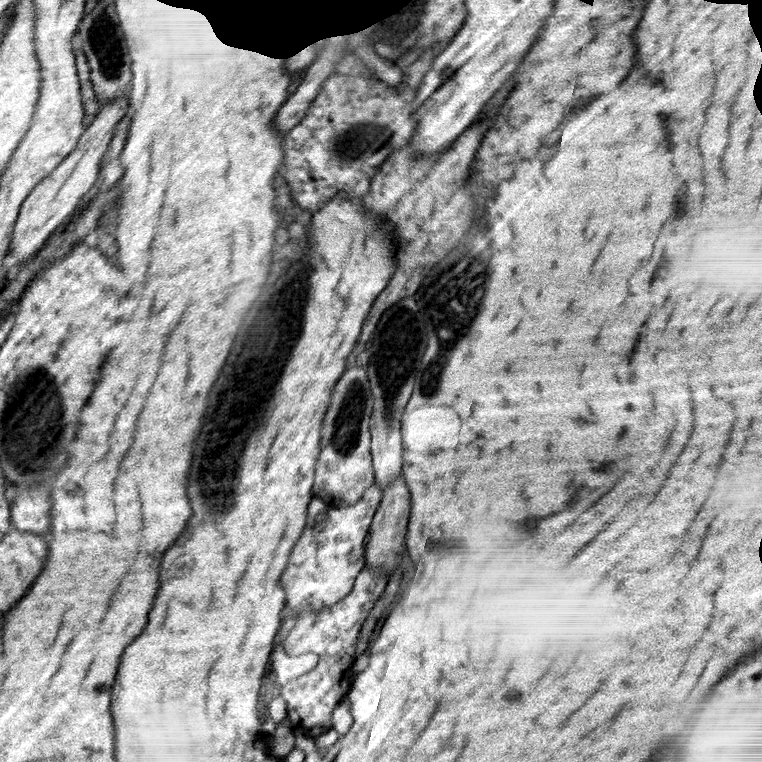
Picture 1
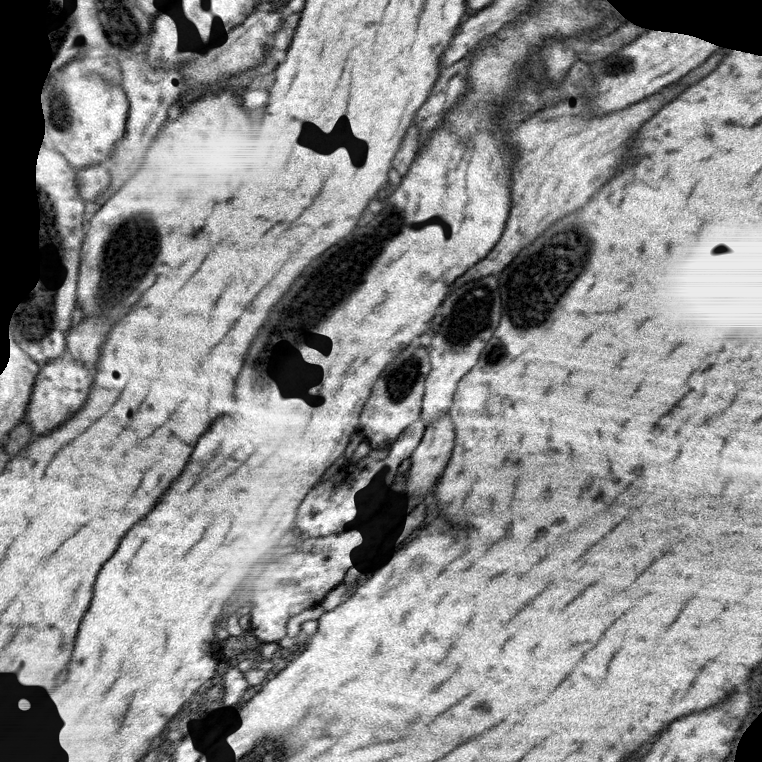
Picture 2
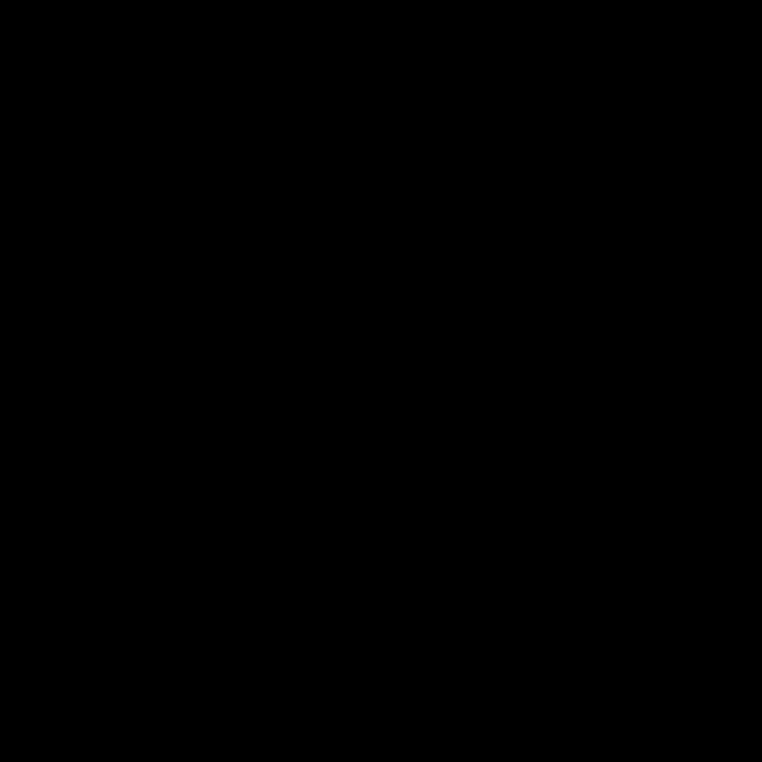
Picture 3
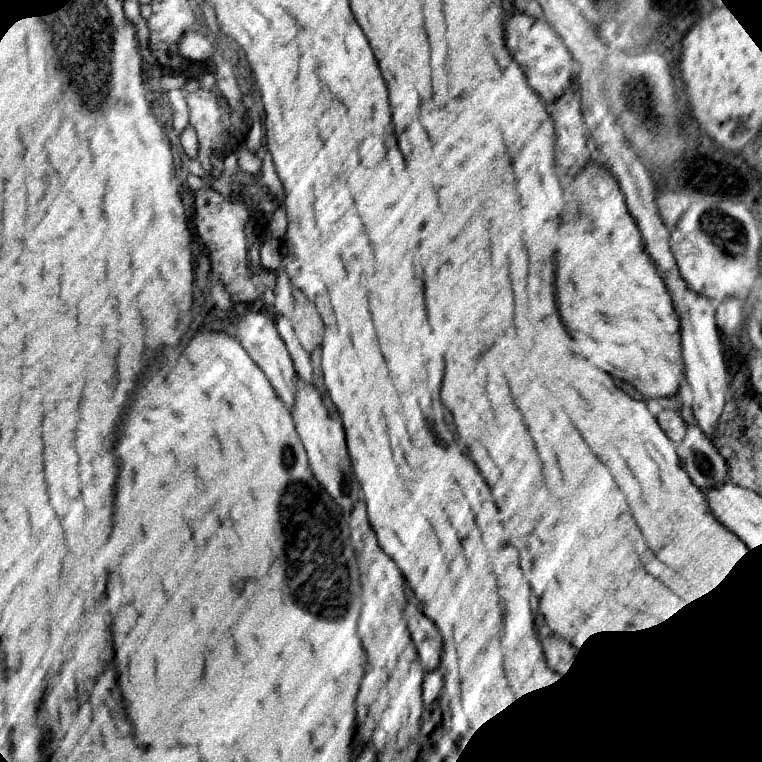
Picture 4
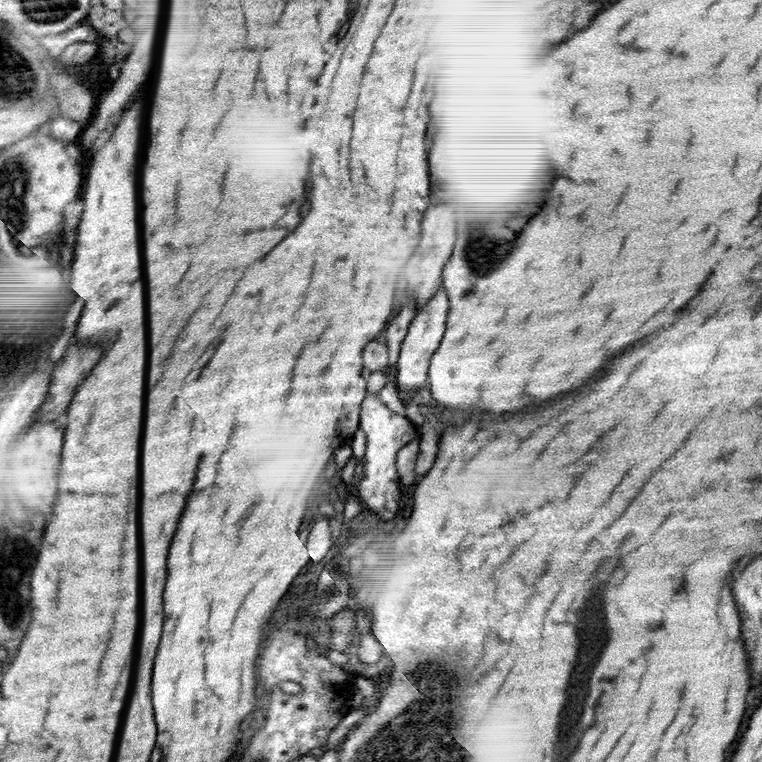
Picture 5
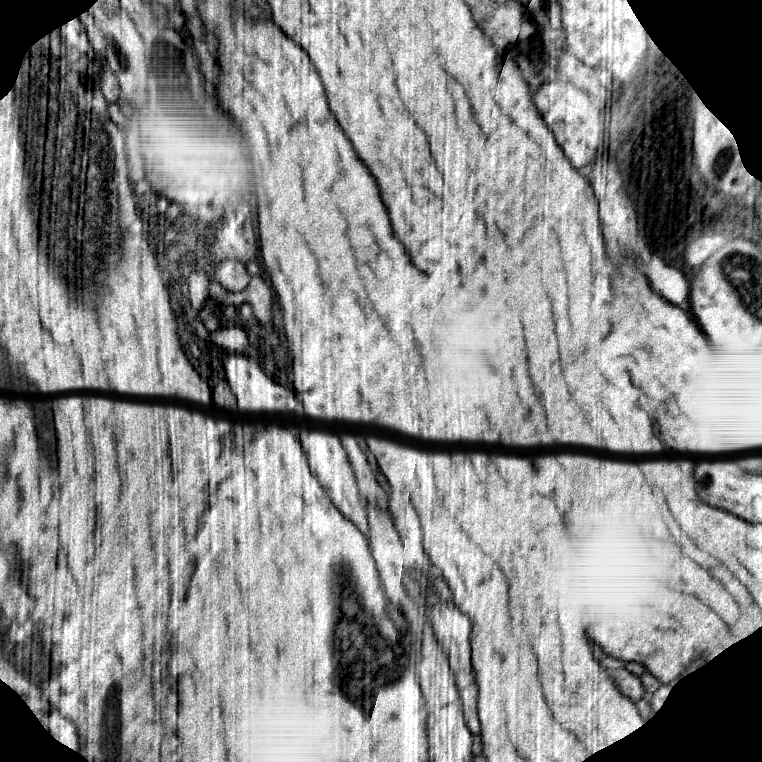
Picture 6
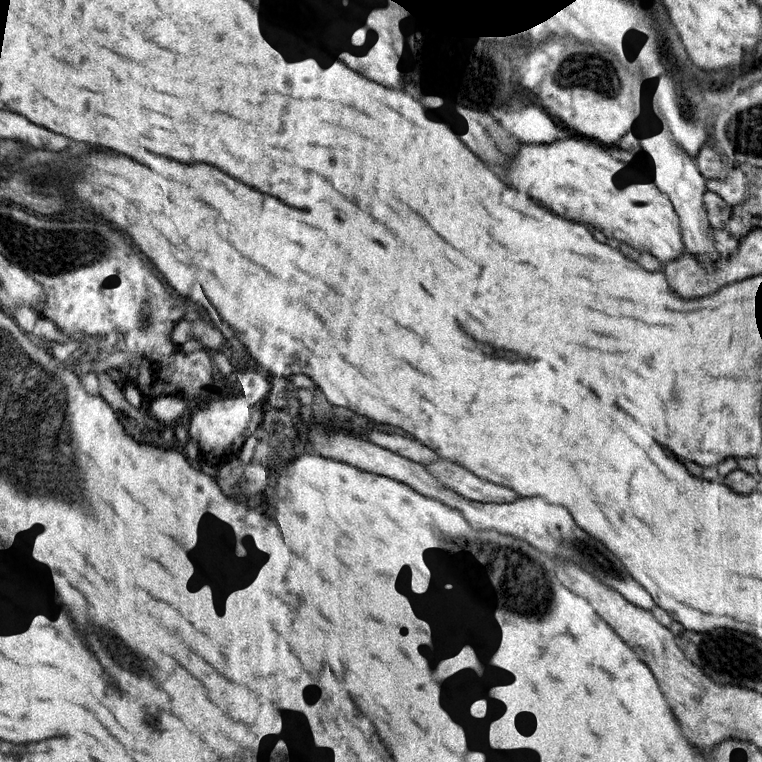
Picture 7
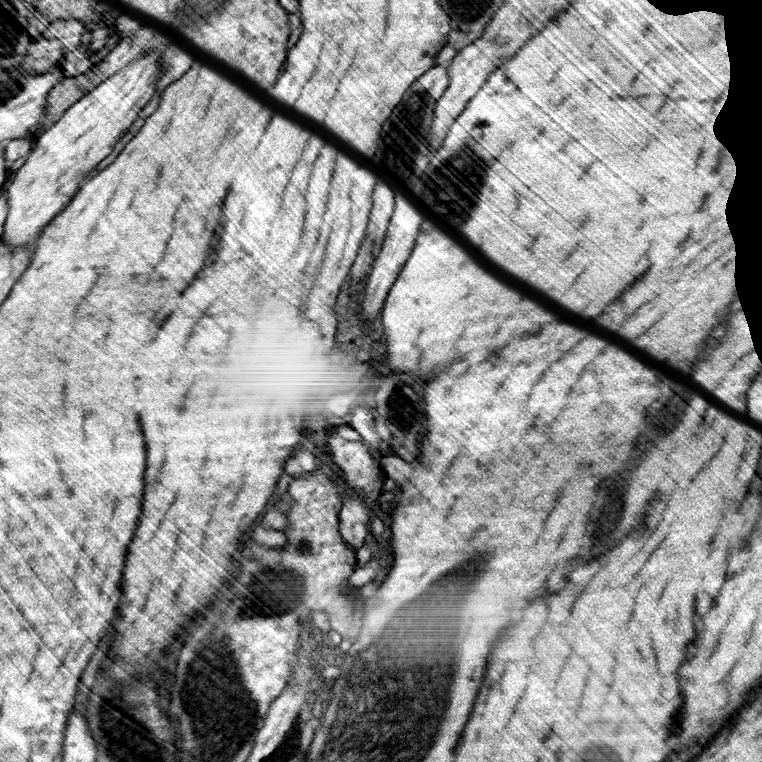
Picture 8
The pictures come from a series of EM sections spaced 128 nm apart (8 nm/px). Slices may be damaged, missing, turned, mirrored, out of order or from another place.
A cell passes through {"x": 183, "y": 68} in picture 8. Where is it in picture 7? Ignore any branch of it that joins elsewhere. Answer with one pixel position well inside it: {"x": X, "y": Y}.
{"x": 760, "y": 252}

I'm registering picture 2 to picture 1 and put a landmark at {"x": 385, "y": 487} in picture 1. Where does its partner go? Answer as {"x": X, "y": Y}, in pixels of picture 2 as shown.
{"x": 428, "y": 443}

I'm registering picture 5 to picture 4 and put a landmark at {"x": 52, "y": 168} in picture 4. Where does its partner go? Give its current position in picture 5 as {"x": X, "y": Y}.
{"x": 500, "y": 670}

